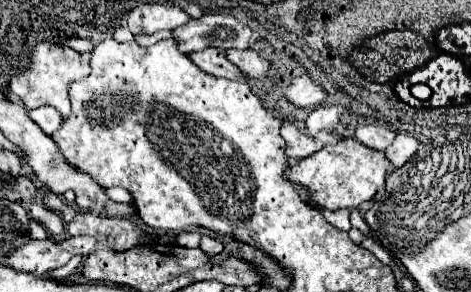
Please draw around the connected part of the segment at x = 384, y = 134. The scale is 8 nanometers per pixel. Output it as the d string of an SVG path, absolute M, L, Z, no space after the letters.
M361 124L357 126L357 132L355 132L355 140L375 150L385 150L393 142L393 138L395 138L393 130L377 124Z

